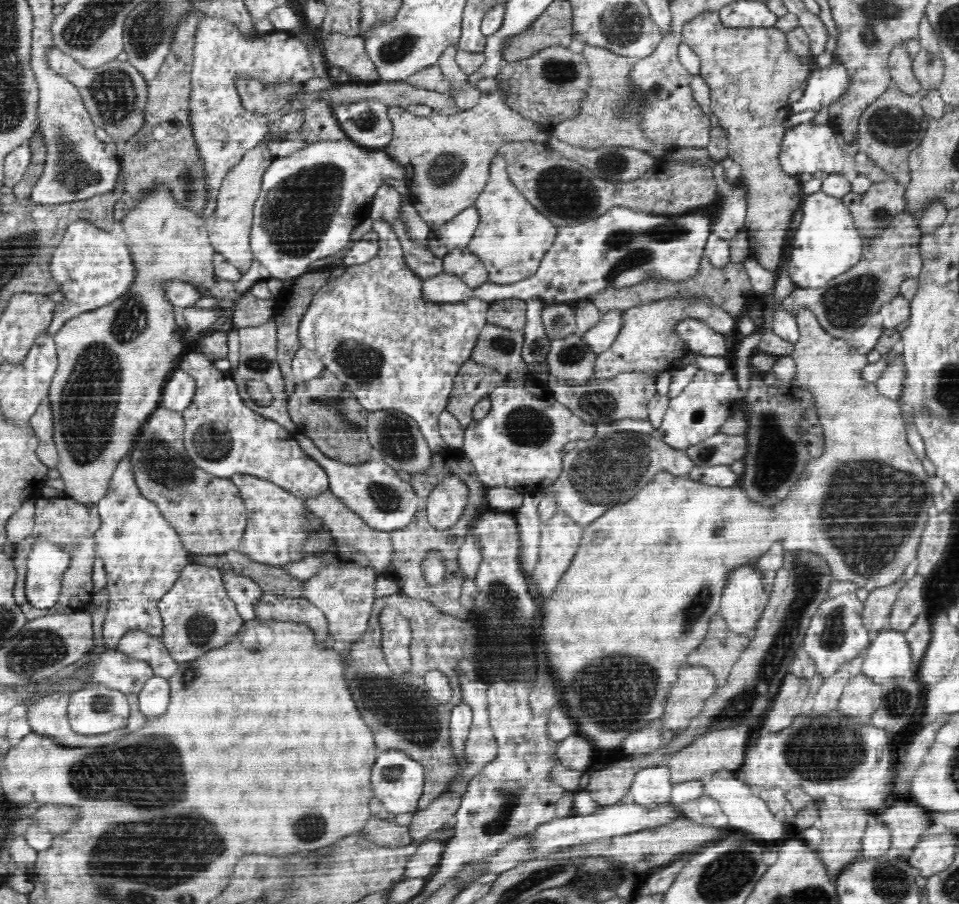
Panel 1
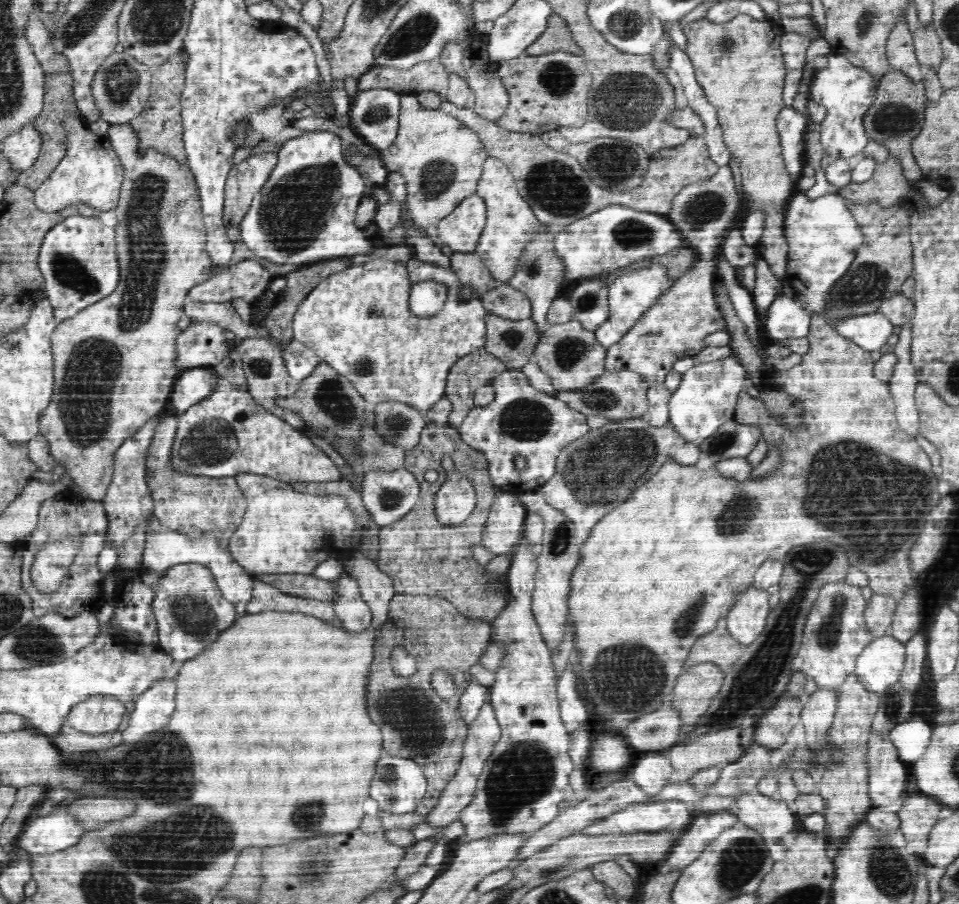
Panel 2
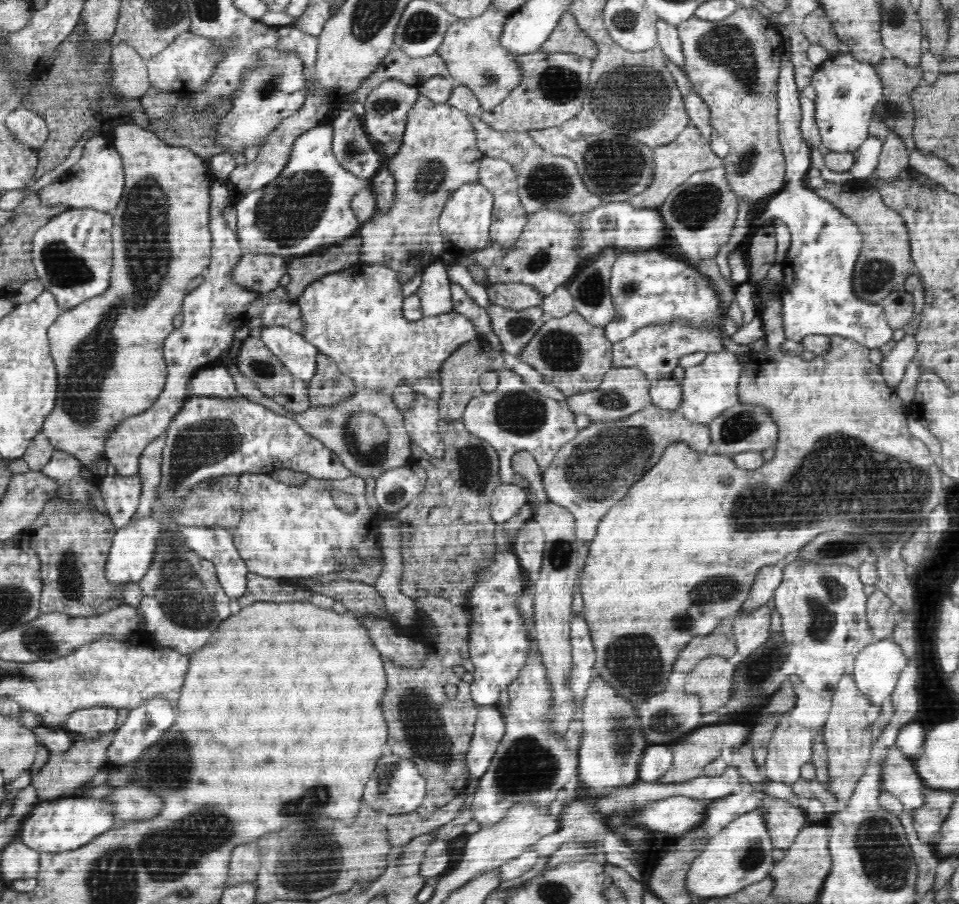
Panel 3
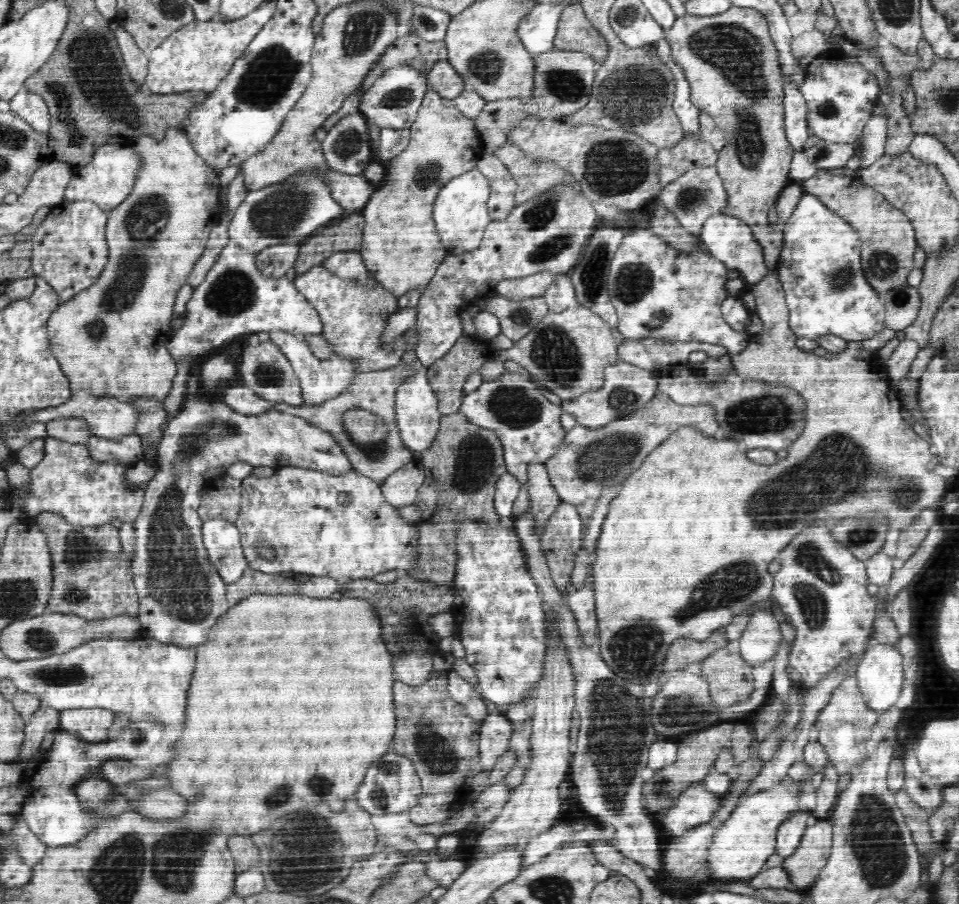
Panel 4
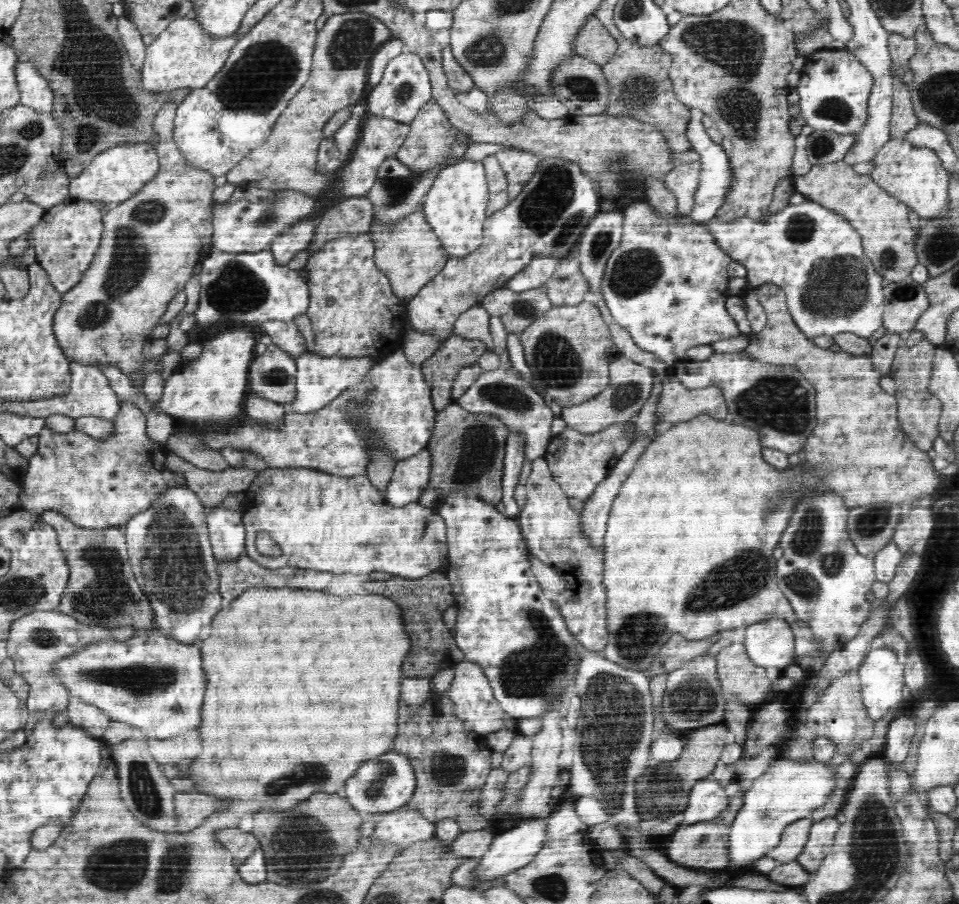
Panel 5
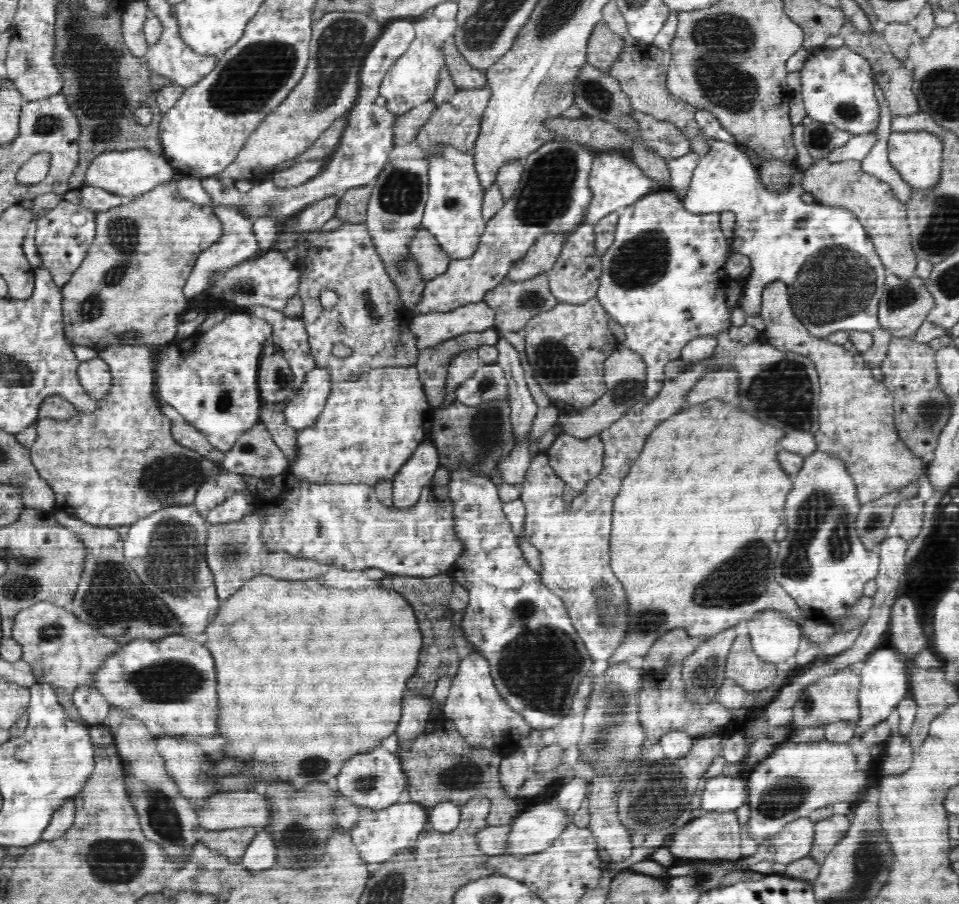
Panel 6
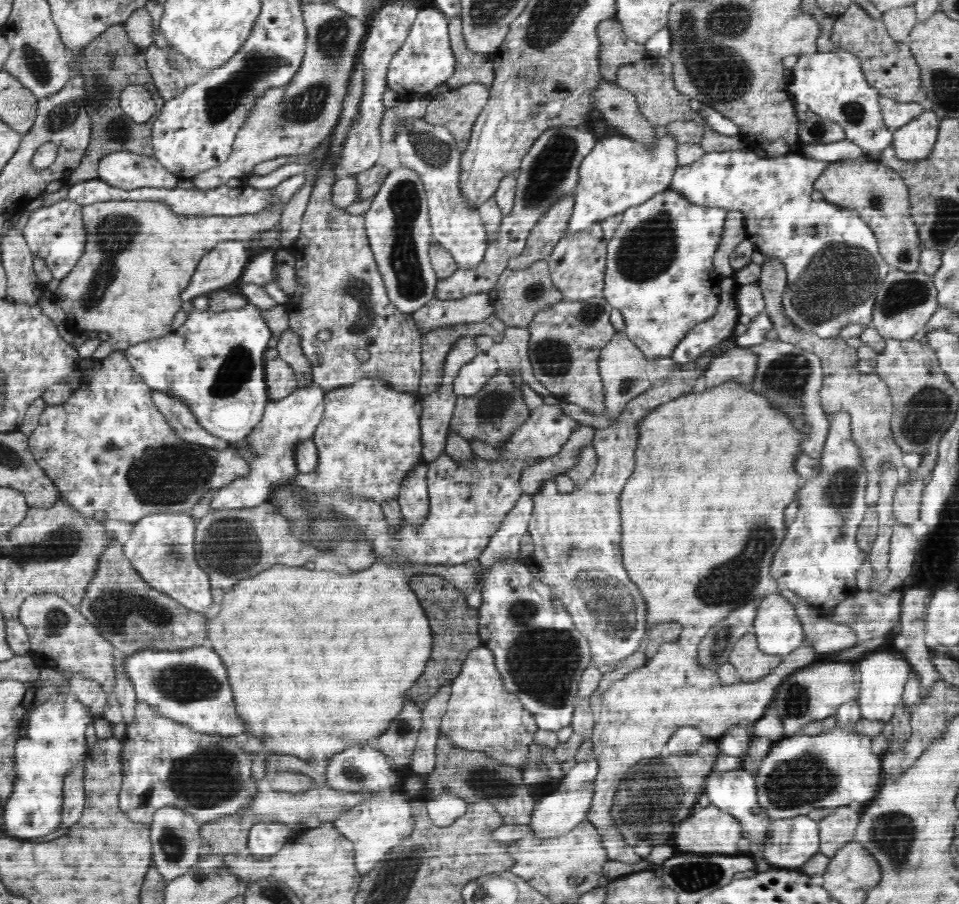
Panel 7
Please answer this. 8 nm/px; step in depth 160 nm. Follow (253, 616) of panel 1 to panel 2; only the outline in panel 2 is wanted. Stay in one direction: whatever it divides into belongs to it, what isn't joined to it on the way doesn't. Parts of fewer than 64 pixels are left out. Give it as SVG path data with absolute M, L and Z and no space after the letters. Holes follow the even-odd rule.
M157 523L154 532L146 536L143 551L142 567L153 573L162 574L164 570L176 564L198 563L208 567L216 578L217 585L226 600L235 606L236 616L241 618L248 612L246 610L248 601L252 598L254 579L252 574L236 563L228 551L218 544L218 539L213 536L198 536L190 538L181 532L170 530L167 526Z

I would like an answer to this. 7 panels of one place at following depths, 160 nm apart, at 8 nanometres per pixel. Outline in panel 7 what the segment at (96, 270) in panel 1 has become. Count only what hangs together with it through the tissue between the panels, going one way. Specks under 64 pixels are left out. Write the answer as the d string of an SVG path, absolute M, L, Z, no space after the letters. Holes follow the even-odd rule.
M63 199L50 206L30 211L23 229L27 245L34 255L43 258L54 279L61 281L78 262L86 246L86 229L82 222L82 208L77 202Z

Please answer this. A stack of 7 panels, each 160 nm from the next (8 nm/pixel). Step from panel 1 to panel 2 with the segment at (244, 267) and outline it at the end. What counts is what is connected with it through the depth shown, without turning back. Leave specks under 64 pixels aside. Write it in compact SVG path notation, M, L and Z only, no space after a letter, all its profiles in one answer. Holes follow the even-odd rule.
M262 152L250 155L230 170L224 186L224 225L233 244L241 239L240 222L250 210L254 195L258 195L269 179L277 160L277 153Z

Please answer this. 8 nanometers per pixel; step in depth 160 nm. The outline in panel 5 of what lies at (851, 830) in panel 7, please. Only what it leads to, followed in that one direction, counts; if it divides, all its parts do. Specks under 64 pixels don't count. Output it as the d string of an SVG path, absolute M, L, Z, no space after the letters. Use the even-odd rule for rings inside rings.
M829 817L815 822L811 827L808 842L796 862L810 873L814 873L831 852L834 838L841 827L841 820Z

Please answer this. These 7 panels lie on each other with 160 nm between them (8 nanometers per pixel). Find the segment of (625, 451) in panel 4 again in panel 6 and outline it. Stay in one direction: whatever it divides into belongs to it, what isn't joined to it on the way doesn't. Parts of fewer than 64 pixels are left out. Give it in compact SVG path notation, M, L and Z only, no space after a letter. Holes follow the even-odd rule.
M726 368L722 371L709 372L688 393L685 399L688 406L706 402L710 398L722 398L722 402L732 402L738 398L740 379L734 368ZM562 432L545 452L558 478L578 493L586 489L588 481L600 475L604 454L600 433L579 439Z

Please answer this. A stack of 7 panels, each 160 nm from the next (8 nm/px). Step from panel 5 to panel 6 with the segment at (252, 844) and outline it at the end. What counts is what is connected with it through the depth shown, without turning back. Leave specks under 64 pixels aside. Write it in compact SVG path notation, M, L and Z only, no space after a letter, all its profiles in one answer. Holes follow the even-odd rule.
M243 827L222 831L202 831L201 841L211 853L228 857L230 863L238 863L245 854L246 848L257 836L258 829Z

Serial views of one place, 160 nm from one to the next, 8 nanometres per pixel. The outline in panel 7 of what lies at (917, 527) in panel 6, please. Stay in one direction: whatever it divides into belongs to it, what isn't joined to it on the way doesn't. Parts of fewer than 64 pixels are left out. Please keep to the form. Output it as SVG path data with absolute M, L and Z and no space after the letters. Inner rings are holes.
M924 480L900 483L894 492L893 515L896 522L914 525L920 516L921 500L924 492Z

